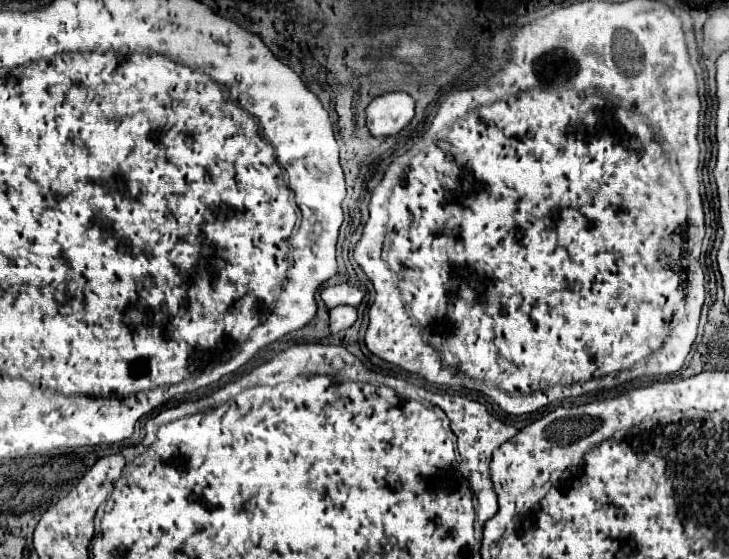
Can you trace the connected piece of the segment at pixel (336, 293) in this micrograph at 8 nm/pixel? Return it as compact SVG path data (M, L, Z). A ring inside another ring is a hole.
M334 285L334 287L326 287L322 293L320 293L326 309L334 309L338 305L352 305L356 307L362 297L364 297L364 291L356 289L356 287L350 287L350 285Z

